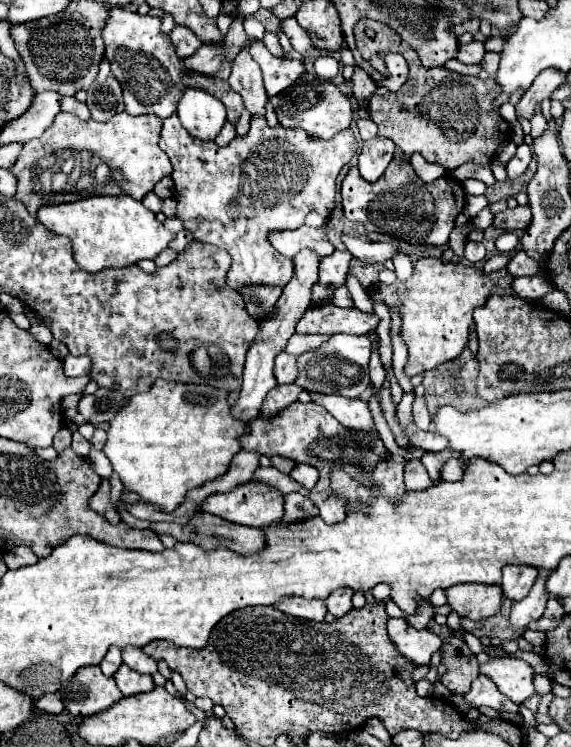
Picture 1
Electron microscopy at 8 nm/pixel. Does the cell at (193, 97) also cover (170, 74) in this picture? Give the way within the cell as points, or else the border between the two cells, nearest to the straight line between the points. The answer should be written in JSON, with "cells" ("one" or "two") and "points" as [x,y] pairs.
{"cells":"two","points":[[176,113],[178,100],[182,97],[185,89],[189,87],[201,88],[224,104],[227,112],[227,121]]}

